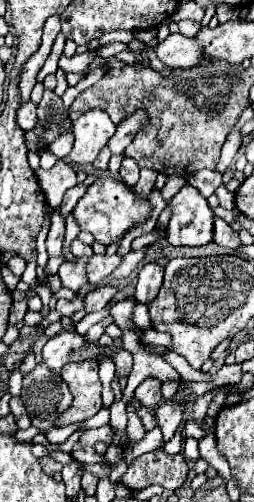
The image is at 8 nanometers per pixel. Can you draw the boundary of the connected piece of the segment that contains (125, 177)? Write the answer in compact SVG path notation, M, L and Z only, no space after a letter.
M124 157L124 159L122 159L120 177L122 177L122 181L124 181L126 185L130 185L130 187L134 187L134 185L138 183L138 177L140 177L140 167L136 165L136 161L134 161L134 159L130 159L130 157Z

